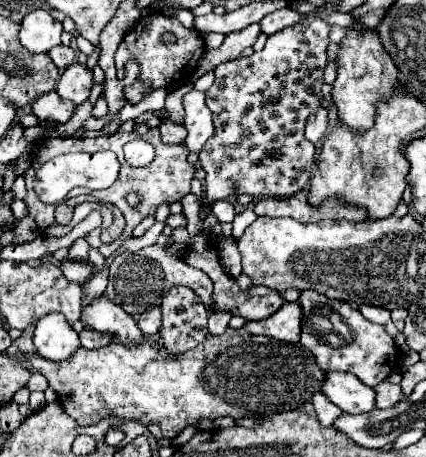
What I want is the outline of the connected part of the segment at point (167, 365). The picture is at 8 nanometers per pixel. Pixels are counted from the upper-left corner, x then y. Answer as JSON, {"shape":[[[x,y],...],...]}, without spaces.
{"shape":[[[228,327],[222,337],[208,333],[198,347],[182,355],[170,355],[166,349],[160,349],[156,341],[142,341],[138,345],[124,345],[114,341],[94,351],[78,347],[78,351],[68,361],[60,363],[48,361],[38,353],[26,353],[18,357],[26,359],[34,371],[48,379],[48,385],[56,391],[60,405],[78,425],[92,425],[106,415],[116,415],[120,419],[140,421],[142,425],[156,423],[164,439],[174,439],[184,427],[194,425],[202,417],[218,419],[230,415],[232,419],[264,419],[274,413],[290,411],[310,401],[310,397],[318,393],[324,383],[324,371],[314,363],[310,351],[306,351],[306,347],[300,343],[282,343],[270,337],[252,335],[246,329],[232,327]]]}

